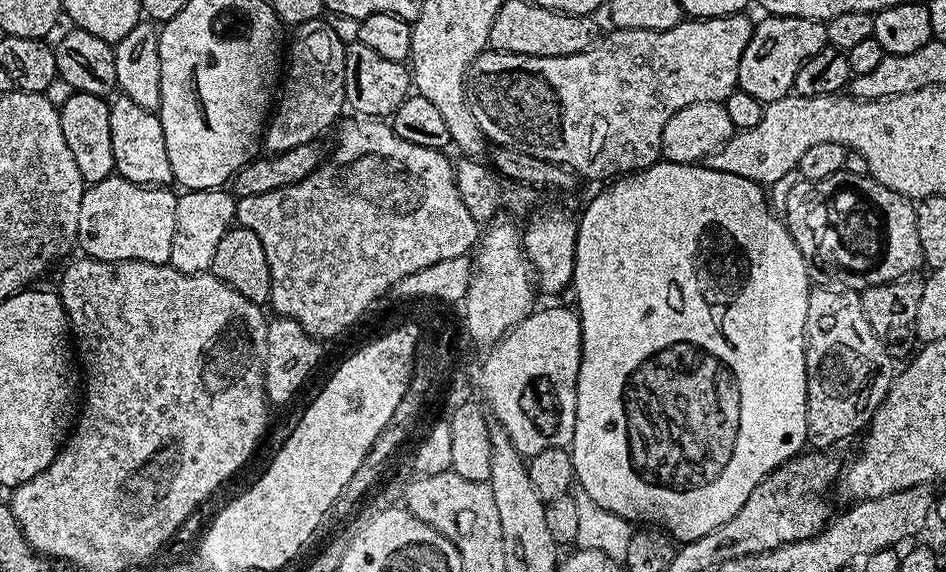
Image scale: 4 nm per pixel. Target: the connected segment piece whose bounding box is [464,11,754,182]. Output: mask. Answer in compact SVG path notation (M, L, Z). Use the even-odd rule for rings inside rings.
M741 11L731 16L710 17L708 19L684 18L665 32L630 30L629 28L612 30L609 36L601 35L596 43L590 45L586 50L565 56L523 56L517 52L485 50L468 68L468 77L464 80L464 96L468 99L468 105L478 122L478 126L493 145L525 152L534 158L544 159L548 163L561 164L567 169L571 169L580 178L585 176L588 180L608 182L613 178L640 172L643 168L649 168L651 164L657 163L661 159L660 139L662 138L662 130L666 126L666 122L670 122L670 118L674 118L674 114L678 110L682 110L686 106L694 106L698 102L719 104L730 93L737 91L740 82L738 66L742 54L750 42L754 27L754 20L746 15Z

